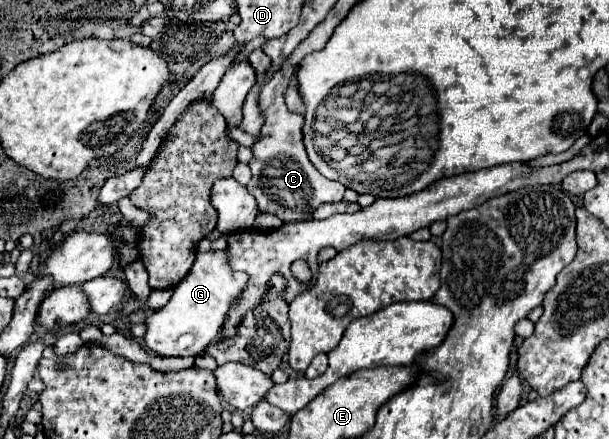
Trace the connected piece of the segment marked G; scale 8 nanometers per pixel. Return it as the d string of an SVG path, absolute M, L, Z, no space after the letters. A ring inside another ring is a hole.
M207 250L199 252L187 278L173 288L171 300L155 310L145 326L145 346L159 356L199 356L209 342L213 342L229 316L231 306L235 306L249 286L249 276L243 272L233 272L227 264L229 250Z

